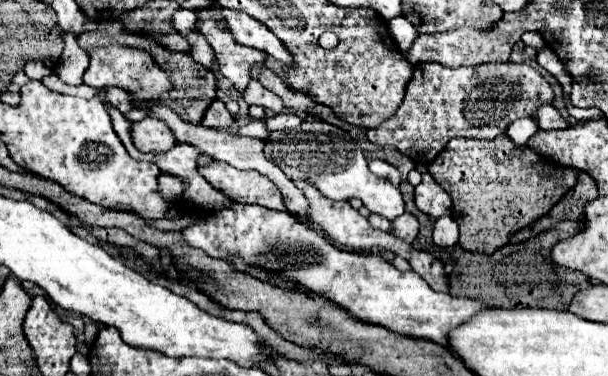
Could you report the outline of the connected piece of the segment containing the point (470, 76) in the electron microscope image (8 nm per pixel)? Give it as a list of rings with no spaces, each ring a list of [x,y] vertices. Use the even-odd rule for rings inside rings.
[[[421,62],[413,68],[413,78],[407,84],[407,92],[403,104],[395,112],[395,116],[383,120],[377,128],[367,130],[367,138],[379,146],[395,146],[413,162],[429,164],[433,162],[447,146],[447,142],[455,136],[461,138],[477,138],[477,140],[491,140],[499,134],[505,134],[507,126],[523,116],[533,116],[535,106],[539,102],[551,102],[553,90],[549,82],[533,68],[525,64],[479,64],[479,66],[459,66],[447,68],[437,62]],[[507,96],[531,96],[531,100],[523,98],[507,98]]]

